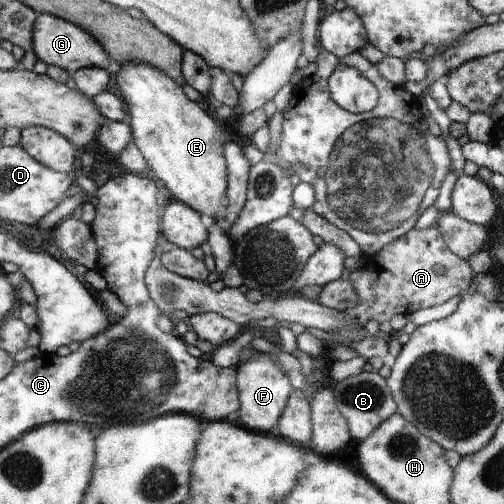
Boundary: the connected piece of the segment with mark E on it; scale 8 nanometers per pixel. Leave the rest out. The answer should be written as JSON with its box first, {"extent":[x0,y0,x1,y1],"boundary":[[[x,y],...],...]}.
{"extent":[112,62,228,218],"boundary":[[[130,62],[118,67],[112,76],[128,105],[133,141],[152,174],[165,184],[165,195],[186,202],[204,218],[224,218],[223,195],[227,192],[228,174],[222,146],[226,132],[198,106],[198,100],[188,100],[180,84],[159,67]]]}

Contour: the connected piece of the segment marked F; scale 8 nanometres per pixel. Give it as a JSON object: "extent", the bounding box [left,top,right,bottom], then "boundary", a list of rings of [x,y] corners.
{"extent":[236,351,292,434],"boundary":[[[255,351],[254,354],[245,361],[237,365],[238,381],[240,391],[240,414],[236,421],[242,426],[257,431],[260,434],[273,434],[282,420],[283,413],[286,412],[288,398],[291,398],[292,388],[288,378],[272,362],[268,353]]]}

